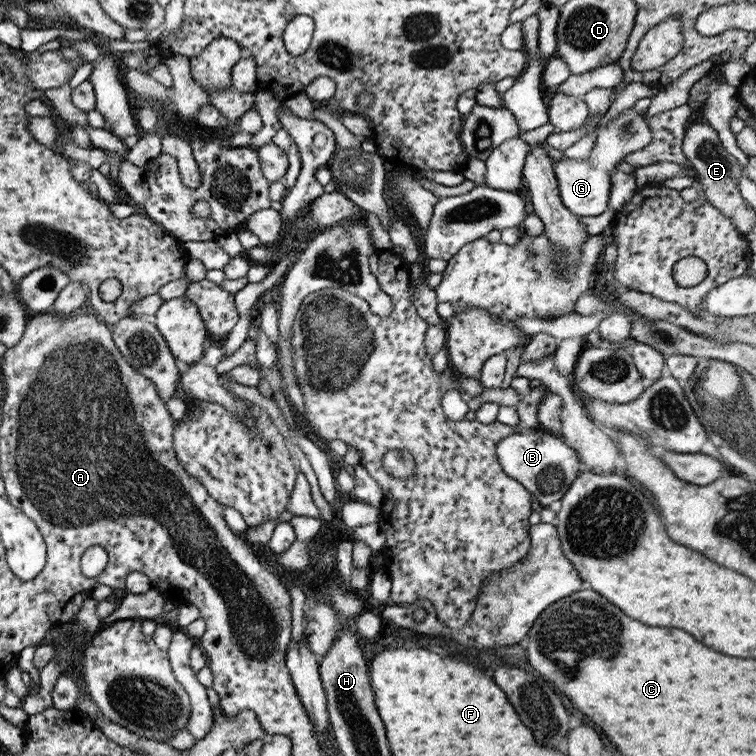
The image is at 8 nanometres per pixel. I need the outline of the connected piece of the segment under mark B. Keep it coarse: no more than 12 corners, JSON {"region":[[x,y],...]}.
{"region":[[544,429],[497,442],[503,472],[542,507],[561,499],[577,453]]}

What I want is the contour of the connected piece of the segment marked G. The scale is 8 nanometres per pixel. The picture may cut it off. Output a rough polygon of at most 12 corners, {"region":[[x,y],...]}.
{"region":[[637,100],[597,130],[585,160],[553,162],[562,205],[577,216],[608,208],[611,172],[645,148]]}

